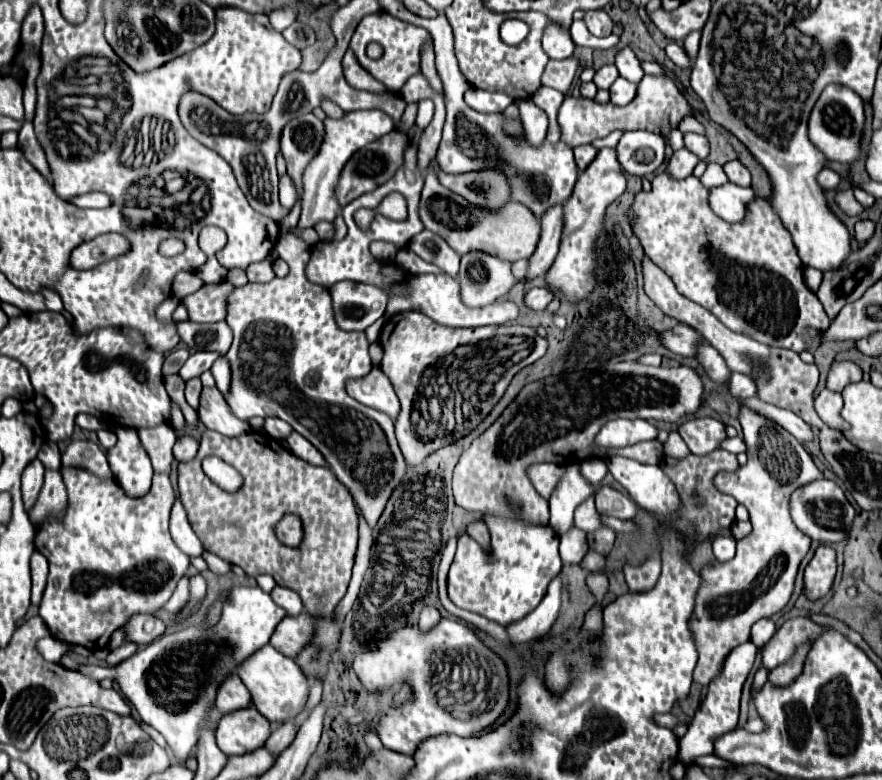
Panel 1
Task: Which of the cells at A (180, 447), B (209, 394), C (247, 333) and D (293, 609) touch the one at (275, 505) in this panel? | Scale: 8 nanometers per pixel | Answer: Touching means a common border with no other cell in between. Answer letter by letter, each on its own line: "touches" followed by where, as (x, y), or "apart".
A: touches (194, 457)
B: touches (227, 435)
C: touches (343, 485)
D: touches (296, 592)

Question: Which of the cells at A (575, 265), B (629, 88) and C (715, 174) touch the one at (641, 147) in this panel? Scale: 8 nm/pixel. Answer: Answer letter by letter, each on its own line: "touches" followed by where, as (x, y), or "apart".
A: touches (619, 161)
B: apart
C: apart

